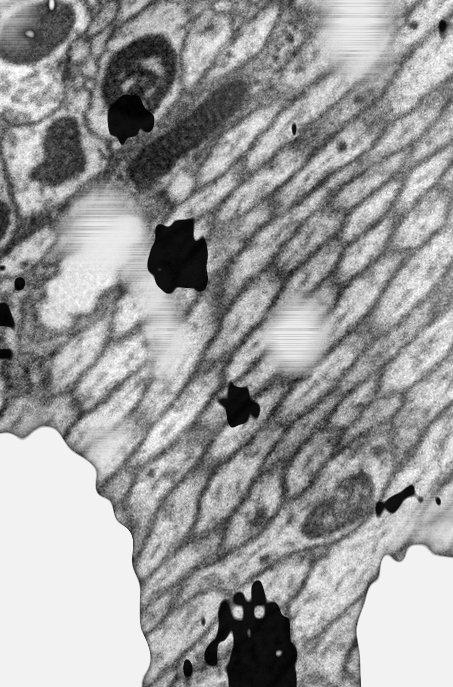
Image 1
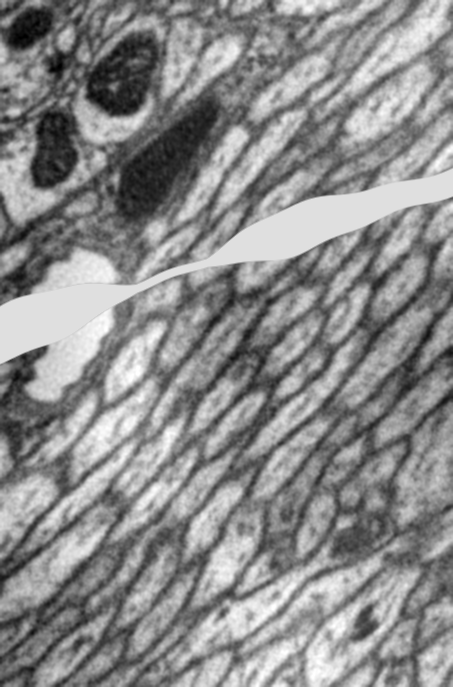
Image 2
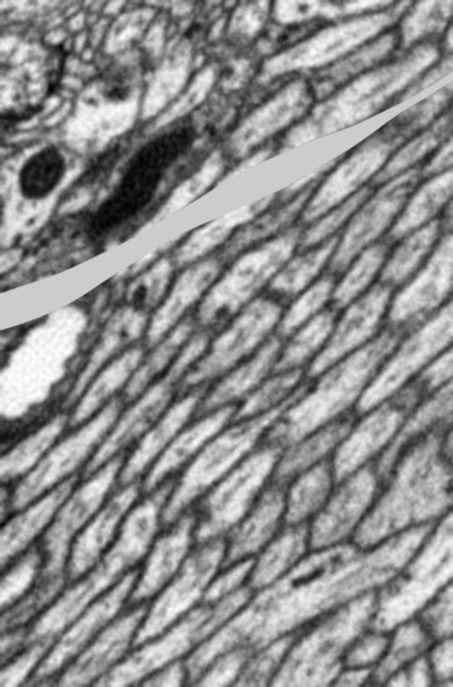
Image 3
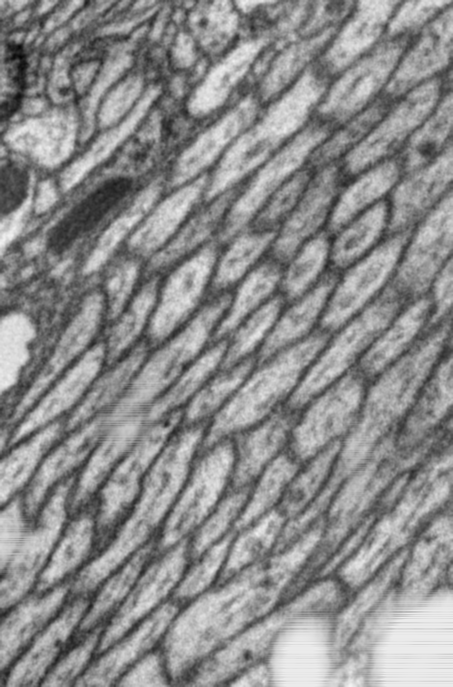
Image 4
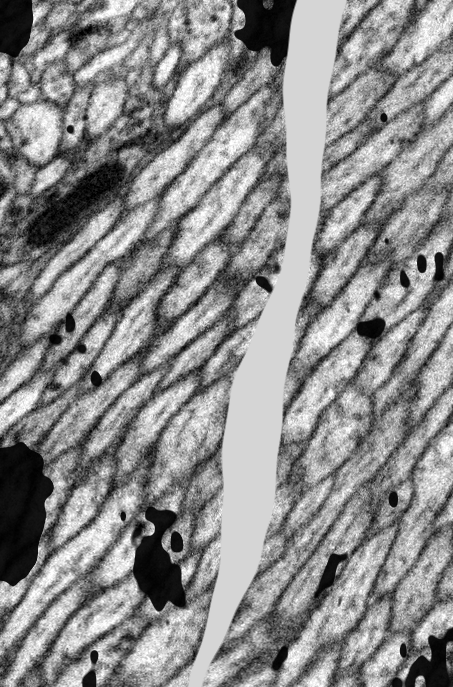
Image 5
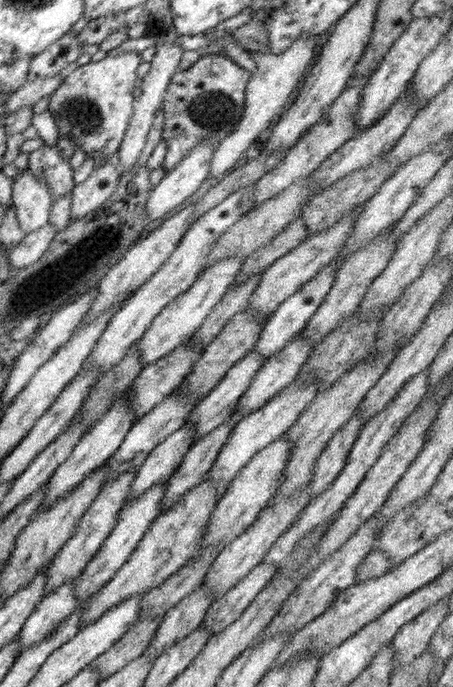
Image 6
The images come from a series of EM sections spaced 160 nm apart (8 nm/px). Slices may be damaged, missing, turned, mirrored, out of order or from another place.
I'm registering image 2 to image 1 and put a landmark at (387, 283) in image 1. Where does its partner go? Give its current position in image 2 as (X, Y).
(403, 301)

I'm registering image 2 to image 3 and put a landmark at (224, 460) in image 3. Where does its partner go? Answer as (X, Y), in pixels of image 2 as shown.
(236, 479)

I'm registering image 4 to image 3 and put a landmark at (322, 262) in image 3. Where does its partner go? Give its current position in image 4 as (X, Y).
(294, 211)

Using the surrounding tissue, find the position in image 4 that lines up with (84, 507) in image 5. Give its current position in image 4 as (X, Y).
(105, 531)

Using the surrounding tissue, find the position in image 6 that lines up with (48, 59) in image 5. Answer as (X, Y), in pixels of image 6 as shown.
(50, 113)

